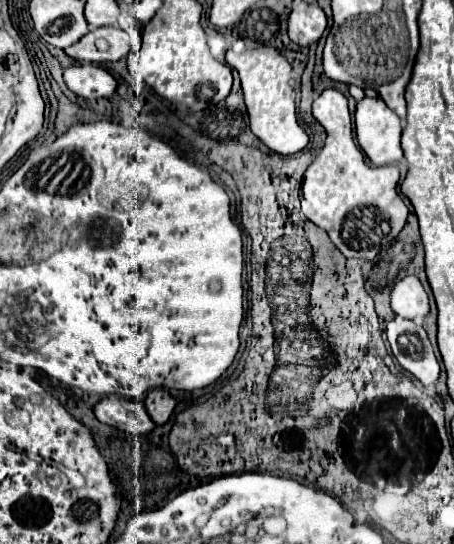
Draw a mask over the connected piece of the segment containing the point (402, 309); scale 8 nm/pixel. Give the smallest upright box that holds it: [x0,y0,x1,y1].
[391,276,429,322]

